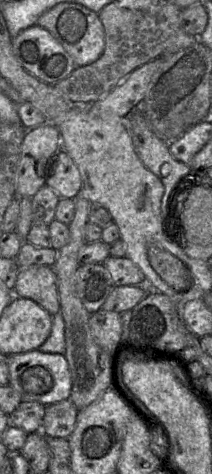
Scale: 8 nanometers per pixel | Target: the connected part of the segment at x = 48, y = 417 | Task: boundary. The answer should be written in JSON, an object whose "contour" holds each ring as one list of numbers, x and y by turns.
{"contour":[[70,399,45,406,41,432,52,438,68,438,74,430,78,412]]}

